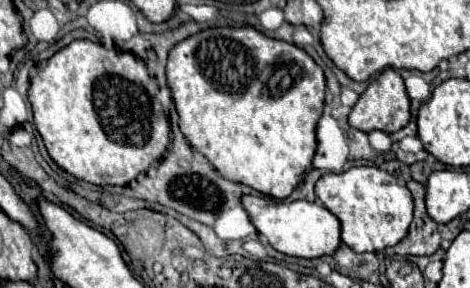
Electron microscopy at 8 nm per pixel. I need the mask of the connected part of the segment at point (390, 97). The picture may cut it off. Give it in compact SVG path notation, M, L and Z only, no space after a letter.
M387 68L383 70L377 80L373 80L369 84L369 88L359 96L357 104L353 106L351 114L349 114L349 124L361 132L373 132L373 130L383 130L383 132L397 132L401 128L405 128L409 124L409 118L411 118L411 102L409 102L409 96L407 96L407 90L405 90L405 84L403 84L403 78L393 70L393 68Z

